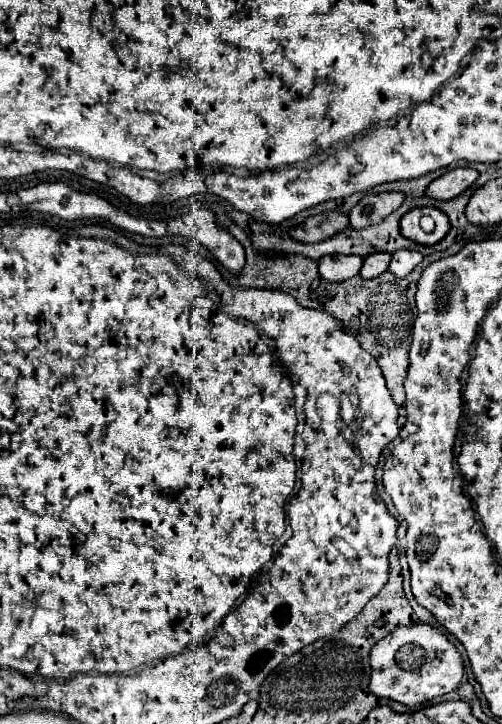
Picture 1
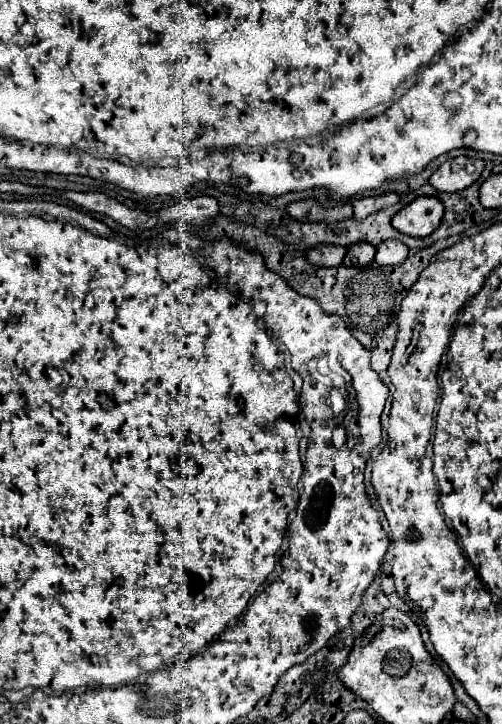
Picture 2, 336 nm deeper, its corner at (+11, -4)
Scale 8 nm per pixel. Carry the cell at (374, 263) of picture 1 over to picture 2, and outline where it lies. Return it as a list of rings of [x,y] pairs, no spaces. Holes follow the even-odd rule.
[[[356,243],[352,247],[348,247],[348,253],[344,257],[344,265],[346,267],[356,267],[356,265],[368,265],[374,261],[374,253],[376,247],[370,243]]]

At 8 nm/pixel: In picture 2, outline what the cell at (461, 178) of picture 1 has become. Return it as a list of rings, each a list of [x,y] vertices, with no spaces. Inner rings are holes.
[[[454,157],[438,167],[438,171],[430,177],[430,185],[436,191],[456,193],[456,191],[462,191],[462,189],[470,187],[472,183],[476,183],[482,171],[484,171],[482,159]],[[468,163],[470,163],[470,169],[468,169]]]

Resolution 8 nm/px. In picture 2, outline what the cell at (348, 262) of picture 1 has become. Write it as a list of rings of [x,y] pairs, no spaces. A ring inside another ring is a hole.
[[[318,245],[306,253],[306,259],[308,259],[308,263],[312,263],[316,267],[336,267],[342,263],[344,255],[346,255],[346,247]]]

